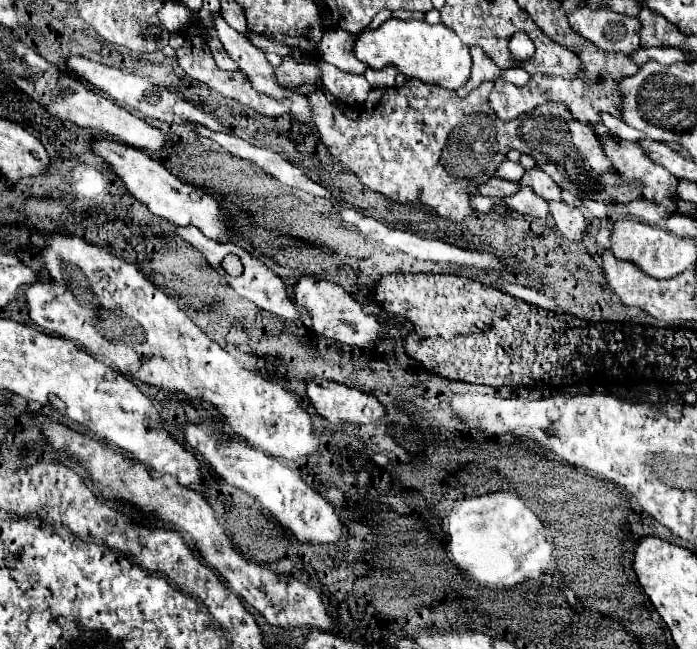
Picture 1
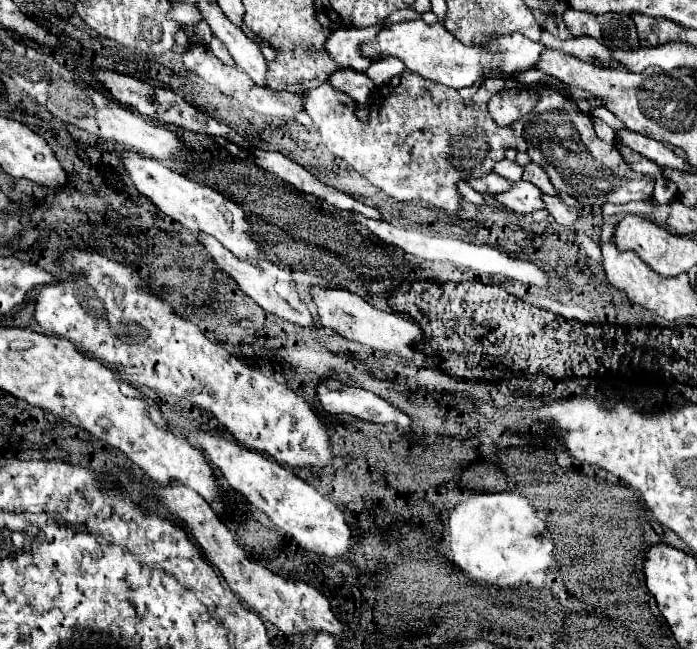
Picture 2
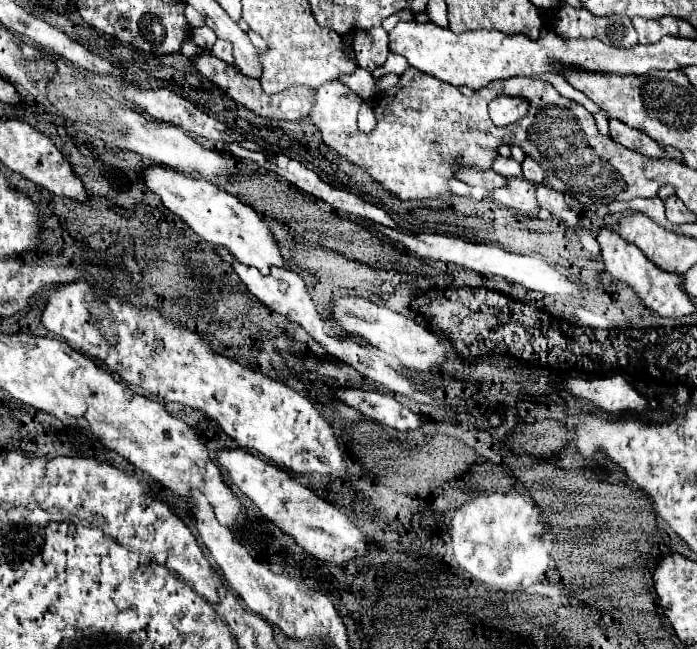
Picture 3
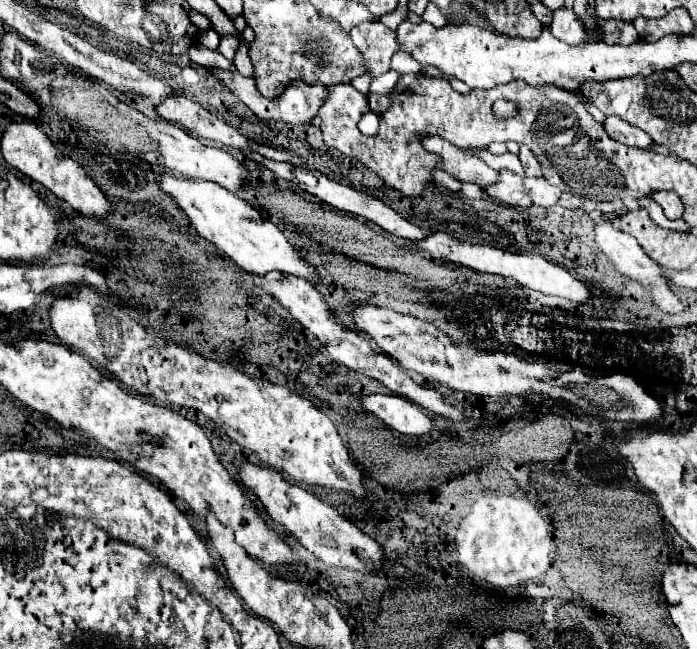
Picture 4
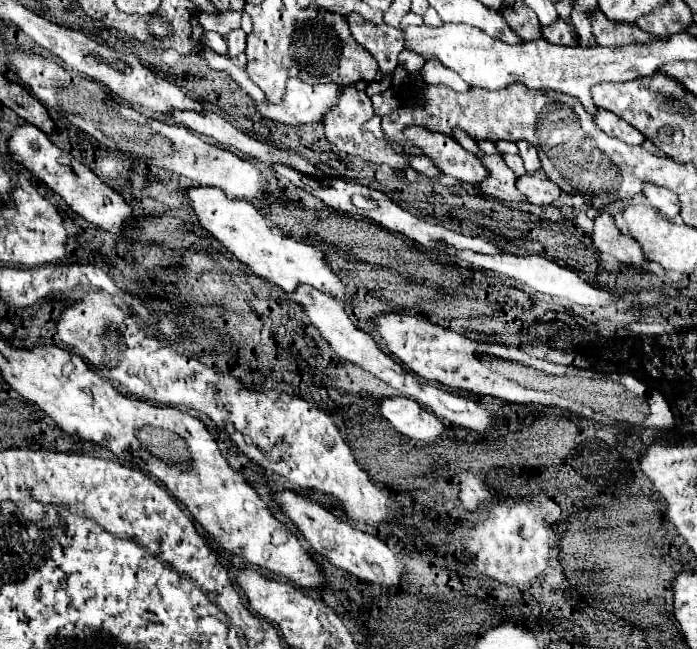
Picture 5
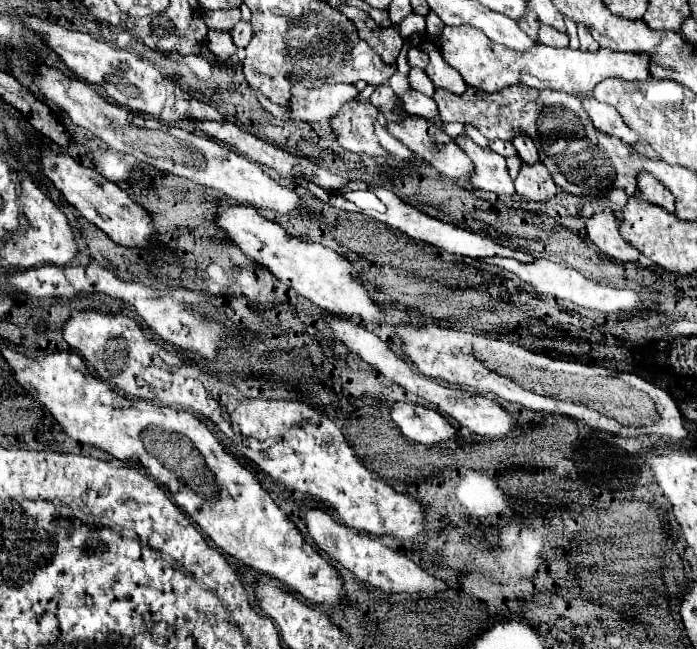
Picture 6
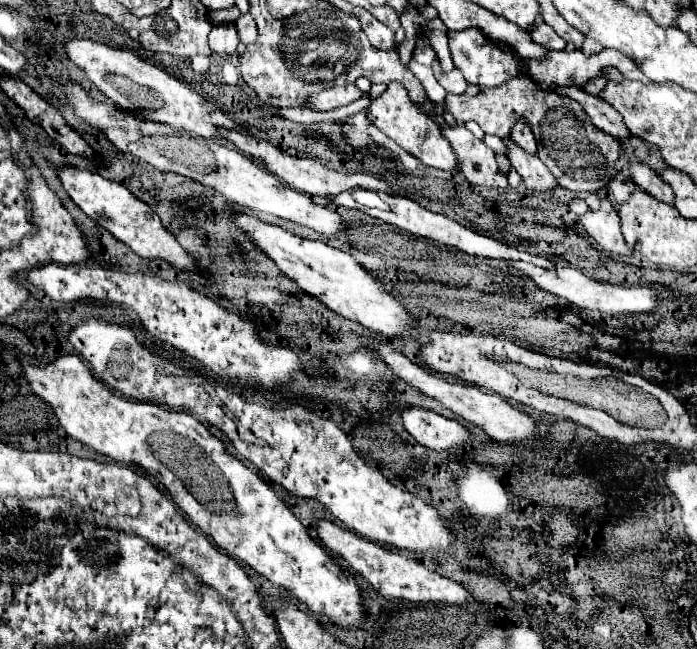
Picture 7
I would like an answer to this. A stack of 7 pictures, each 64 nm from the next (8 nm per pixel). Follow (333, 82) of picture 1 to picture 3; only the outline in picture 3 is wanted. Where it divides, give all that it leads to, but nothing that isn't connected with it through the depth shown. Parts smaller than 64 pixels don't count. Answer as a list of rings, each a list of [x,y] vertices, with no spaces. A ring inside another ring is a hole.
[[[356,68],[352,74],[342,74],[338,80],[346,84],[354,94],[358,94],[364,102],[370,102],[372,96],[376,94],[376,80],[364,68]]]

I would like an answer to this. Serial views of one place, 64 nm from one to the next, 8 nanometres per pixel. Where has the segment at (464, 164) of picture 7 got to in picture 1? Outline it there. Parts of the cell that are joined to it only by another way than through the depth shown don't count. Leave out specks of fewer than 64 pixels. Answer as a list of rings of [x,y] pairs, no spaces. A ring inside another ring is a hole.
[[[520,188],[514,196],[504,198],[508,208],[520,214],[528,214],[534,218],[546,218],[548,216],[548,202],[544,202],[540,196],[532,192],[532,188]]]

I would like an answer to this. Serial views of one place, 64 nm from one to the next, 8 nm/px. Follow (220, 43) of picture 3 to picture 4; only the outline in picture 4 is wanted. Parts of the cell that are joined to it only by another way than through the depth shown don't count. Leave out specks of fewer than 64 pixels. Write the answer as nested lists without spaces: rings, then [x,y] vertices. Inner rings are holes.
[[[226,36],[226,38],[222,38],[222,40],[220,40],[218,52],[220,52],[226,60],[230,60],[230,62],[232,62],[232,58],[234,58],[234,54],[236,54],[236,48],[238,48],[238,40],[236,40],[236,38]]]

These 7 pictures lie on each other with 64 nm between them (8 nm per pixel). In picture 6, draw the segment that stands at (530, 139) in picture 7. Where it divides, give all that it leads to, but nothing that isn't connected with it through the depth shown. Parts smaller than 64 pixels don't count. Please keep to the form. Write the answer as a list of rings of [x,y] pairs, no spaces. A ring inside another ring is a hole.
[[[516,136],[516,140],[512,140],[512,144],[518,150],[518,156],[526,162],[526,164],[536,164],[538,162],[538,150],[534,146],[534,142],[528,136]]]

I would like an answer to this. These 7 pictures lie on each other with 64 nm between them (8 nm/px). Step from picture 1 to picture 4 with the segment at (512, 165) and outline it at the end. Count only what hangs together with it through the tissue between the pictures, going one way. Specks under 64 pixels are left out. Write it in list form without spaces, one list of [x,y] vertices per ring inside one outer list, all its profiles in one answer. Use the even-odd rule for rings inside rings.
[[[479,150],[477,156],[486,162],[488,166],[492,166],[494,170],[512,170],[518,176],[524,176],[524,170],[522,170],[522,164],[520,164],[518,156],[514,156],[510,152],[502,154],[502,156],[494,156],[487,150]]]

